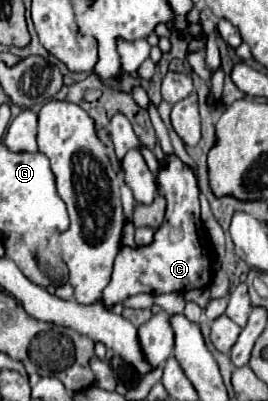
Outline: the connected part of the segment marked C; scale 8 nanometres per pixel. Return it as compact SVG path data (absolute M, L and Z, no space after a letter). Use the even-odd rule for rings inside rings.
M177 155L165 157L167 167L161 169L157 177L159 193L167 199L167 213L165 221L155 233L155 239L147 247L129 249L123 247L115 259L113 275L109 285L103 289L103 307L107 311L113 309L113 305L123 303L127 297L137 293L173 293L173 291L191 291L207 287L213 279L213 267L211 257L207 251L205 233L201 229L201 217L199 217L199 187L193 171L179 161Z

